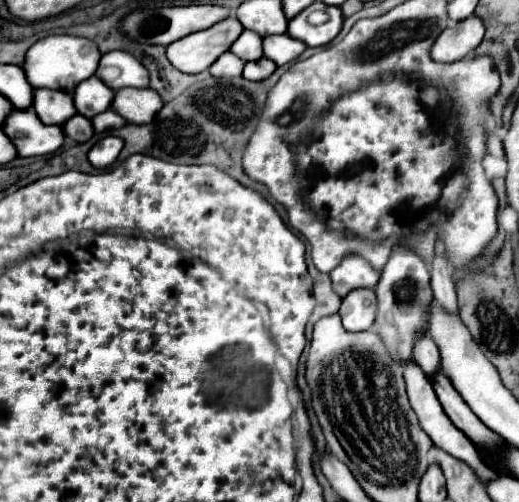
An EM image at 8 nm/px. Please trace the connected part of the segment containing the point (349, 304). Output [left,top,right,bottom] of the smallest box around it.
[339,288,375,332]

